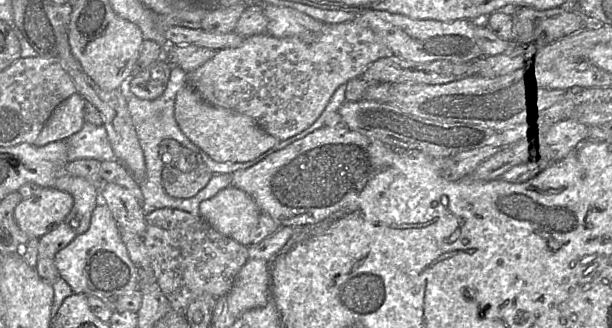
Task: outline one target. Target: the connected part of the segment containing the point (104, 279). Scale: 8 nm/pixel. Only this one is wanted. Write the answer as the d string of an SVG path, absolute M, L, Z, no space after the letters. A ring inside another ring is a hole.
M101 200L92 213L89 229L57 252L54 264L75 294L95 296L112 311L116 310L118 299L137 290L140 283L138 270L121 239L120 228Z

